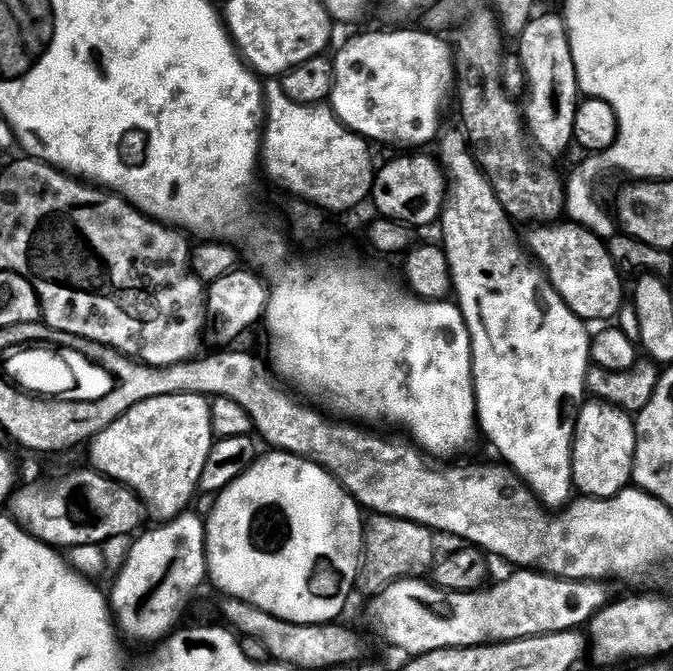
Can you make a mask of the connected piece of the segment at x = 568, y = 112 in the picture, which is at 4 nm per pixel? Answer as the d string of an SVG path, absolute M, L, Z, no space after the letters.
M533 15L518 38L520 68L524 71L524 84L528 87L524 104L522 100L522 120L533 145L536 143L548 156L560 156L574 144L574 118L578 103L576 71L563 15L540 15Z

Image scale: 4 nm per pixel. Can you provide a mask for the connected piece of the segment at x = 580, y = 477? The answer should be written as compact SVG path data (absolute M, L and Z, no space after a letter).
M599 402L585 403L579 409L572 437L572 483L577 493L601 500L623 492L632 478L635 453L636 425L629 413Z

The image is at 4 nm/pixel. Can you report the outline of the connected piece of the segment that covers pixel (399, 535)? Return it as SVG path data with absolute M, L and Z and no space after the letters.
M369 515L364 525L362 588L364 584L366 591L379 594L400 580L427 577L438 563L436 540L437 533L421 524L397 516Z

